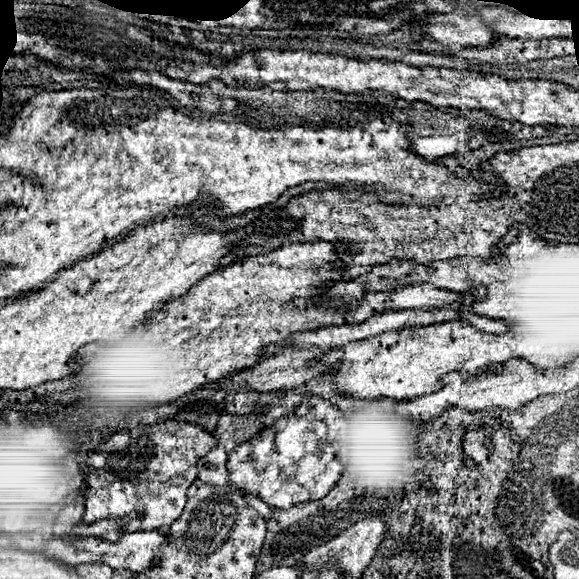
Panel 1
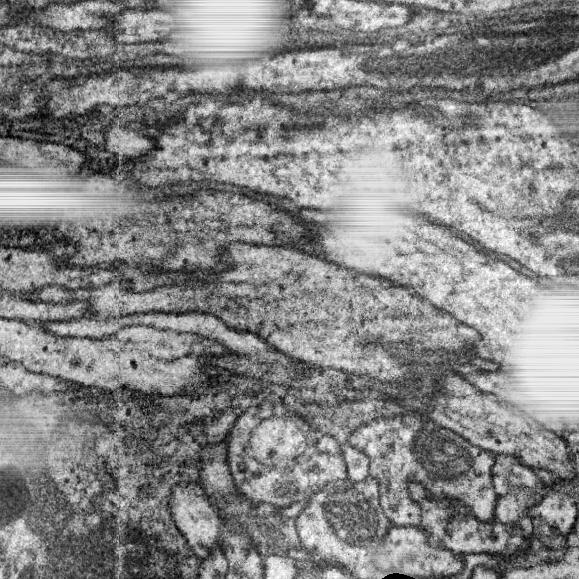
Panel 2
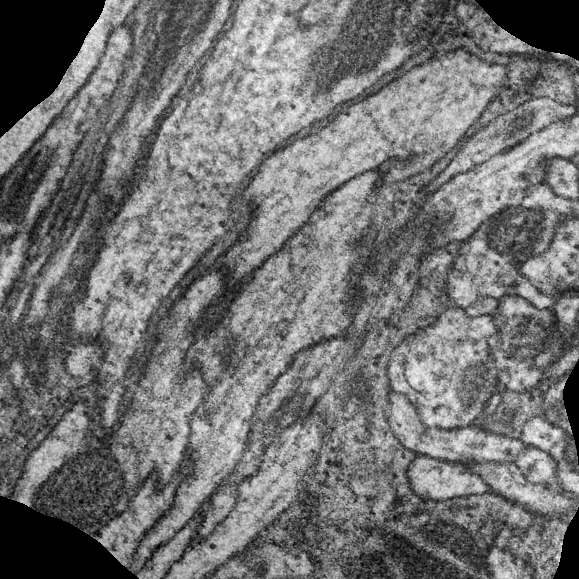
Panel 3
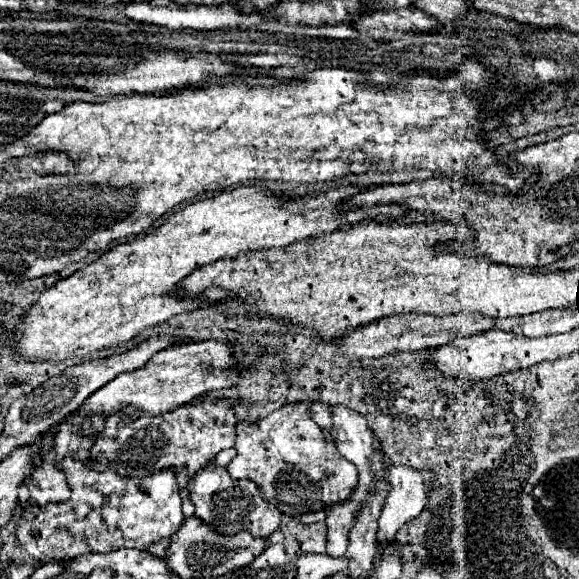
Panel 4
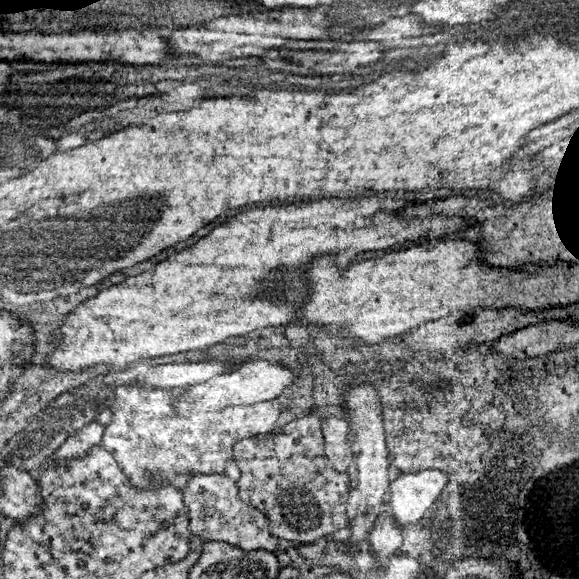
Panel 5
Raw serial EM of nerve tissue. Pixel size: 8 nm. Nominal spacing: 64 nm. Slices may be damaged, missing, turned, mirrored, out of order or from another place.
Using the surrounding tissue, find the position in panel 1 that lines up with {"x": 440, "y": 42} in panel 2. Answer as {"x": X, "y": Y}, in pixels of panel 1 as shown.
{"x": 138, "y": 31}

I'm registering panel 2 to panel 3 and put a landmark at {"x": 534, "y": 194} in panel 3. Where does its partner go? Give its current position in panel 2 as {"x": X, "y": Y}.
{"x": 479, "y": 450}

